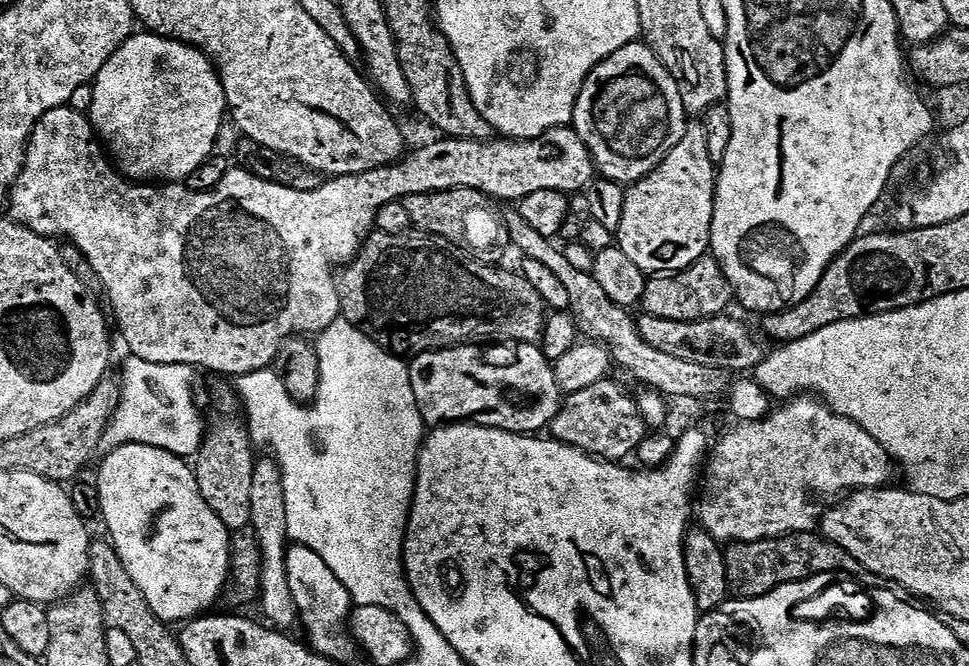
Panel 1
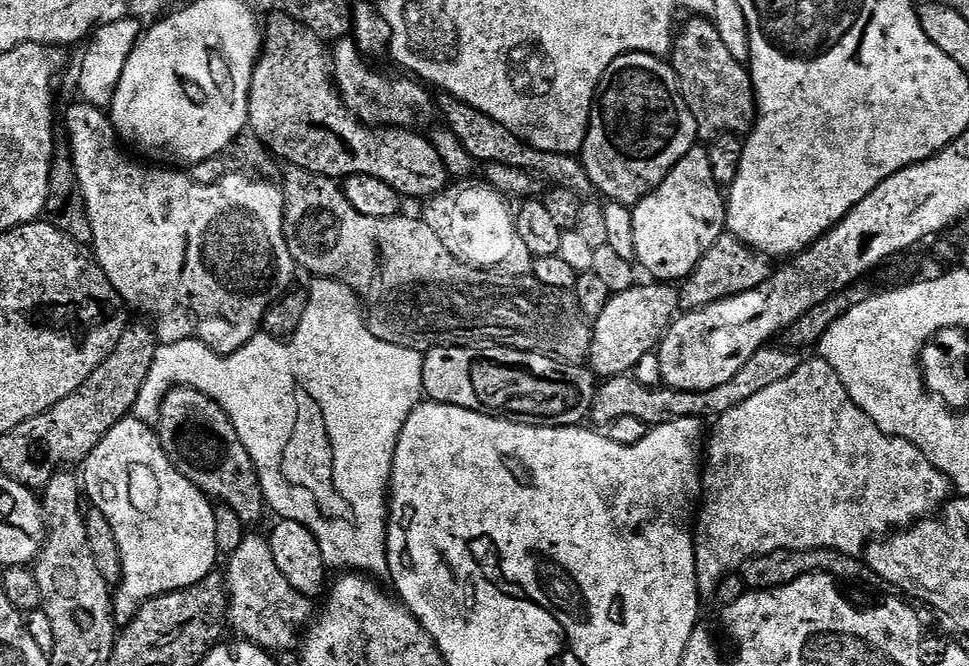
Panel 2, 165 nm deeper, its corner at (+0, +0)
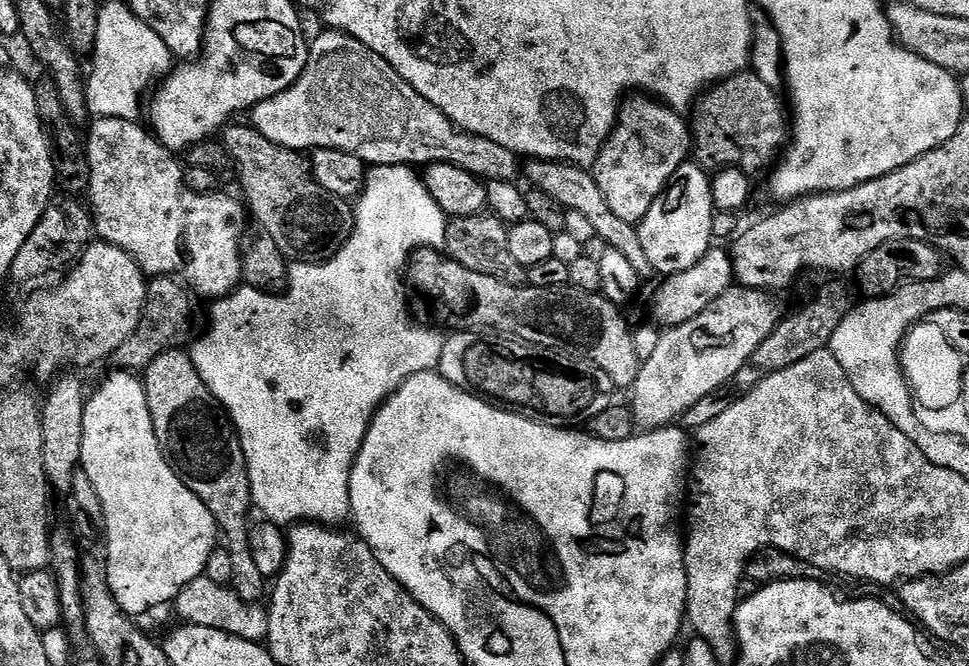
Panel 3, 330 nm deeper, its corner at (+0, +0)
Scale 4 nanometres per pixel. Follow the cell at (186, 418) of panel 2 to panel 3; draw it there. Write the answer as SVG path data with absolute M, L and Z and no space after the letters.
M183 347L168 348L162 354L158 354L150 362L150 366L143 369L142 379L146 390L146 402L150 406L150 422L154 422L154 434L158 438L162 454L168 459L168 465L178 474L178 478L182 478L185 486L204 503L206 510L214 514L219 535L230 554L230 562L234 565L231 587L235 588L236 593L246 602L261 603L266 594L266 578L262 570L258 570L258 562L254 562L254 550L250 539L248 511L253 511L254 508L252 487L248 477L248 463L236 428L232 425L232 417L220 405L218 398L214 398L206 382L202 382L191 355Z

